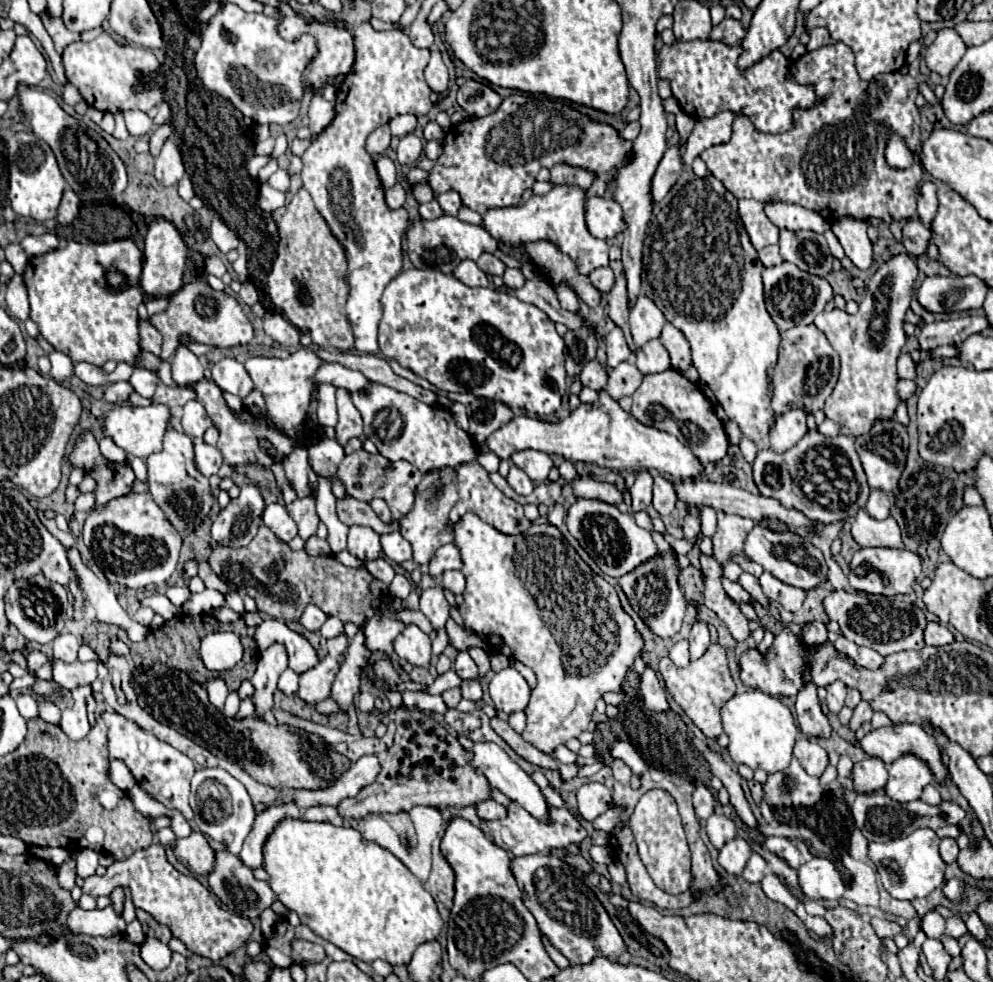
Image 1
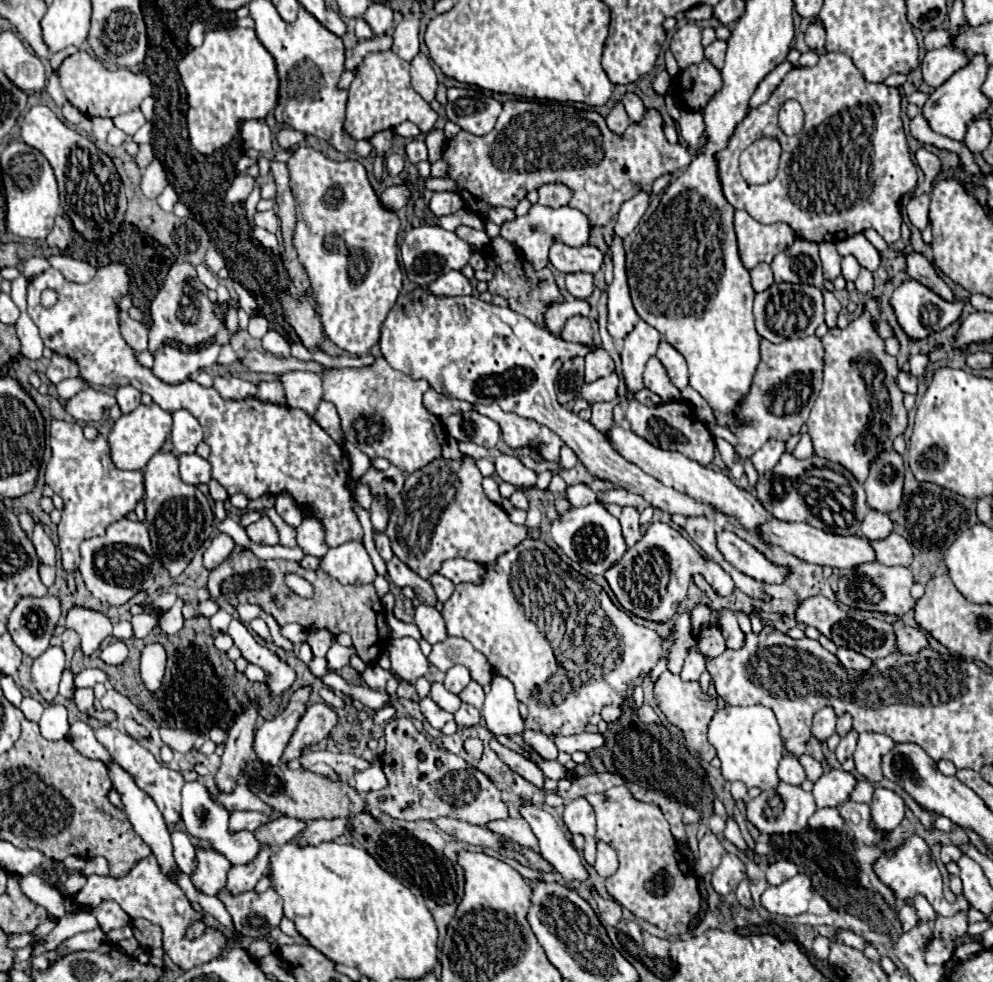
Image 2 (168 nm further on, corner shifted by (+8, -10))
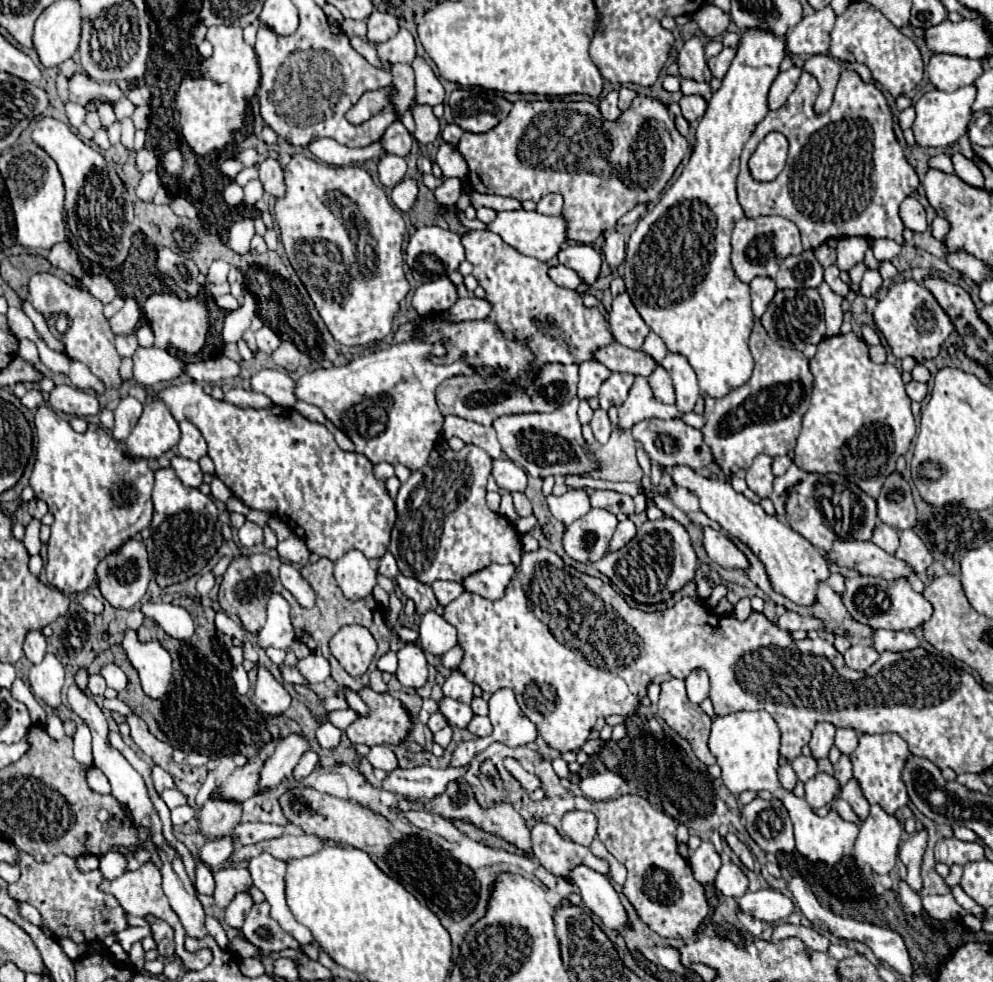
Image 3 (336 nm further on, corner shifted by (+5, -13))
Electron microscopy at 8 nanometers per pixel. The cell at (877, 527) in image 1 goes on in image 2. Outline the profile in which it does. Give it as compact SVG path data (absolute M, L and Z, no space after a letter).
M890 532L884 540L870 540L870 544L876 554L876 560L884 566L910 566L912 562L912 550L908 540L896 532Z

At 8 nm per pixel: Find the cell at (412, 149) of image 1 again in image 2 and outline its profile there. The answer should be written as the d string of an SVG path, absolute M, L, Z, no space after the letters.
M390 154L386 158L386 170L390 176L398 176L404 170L404 158L400 154Z

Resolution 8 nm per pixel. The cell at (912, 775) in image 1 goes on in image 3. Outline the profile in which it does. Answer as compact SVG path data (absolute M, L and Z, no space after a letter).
M873 805L867 821L861 823L861 831L855 841L855 863L861 869L869 867L877 875L887 875L895 867L899 841L899 819L887 815L879 805Z

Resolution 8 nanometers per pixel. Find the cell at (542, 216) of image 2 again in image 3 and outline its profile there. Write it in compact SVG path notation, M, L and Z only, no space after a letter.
M497 211L497 217L487 223L487 231L497 233L507 245L515 247L519 253L535 257L539 261L549 261L557 255L561 243L565 241L565 221L561 217L547 217L537 211Z

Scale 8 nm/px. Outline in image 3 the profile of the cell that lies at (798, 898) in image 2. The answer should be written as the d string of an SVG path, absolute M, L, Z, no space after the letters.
M775 889L747 891L737 899L737 909L741 913L751 913L755 919L765 923L777 923L793 913L793 901Z

